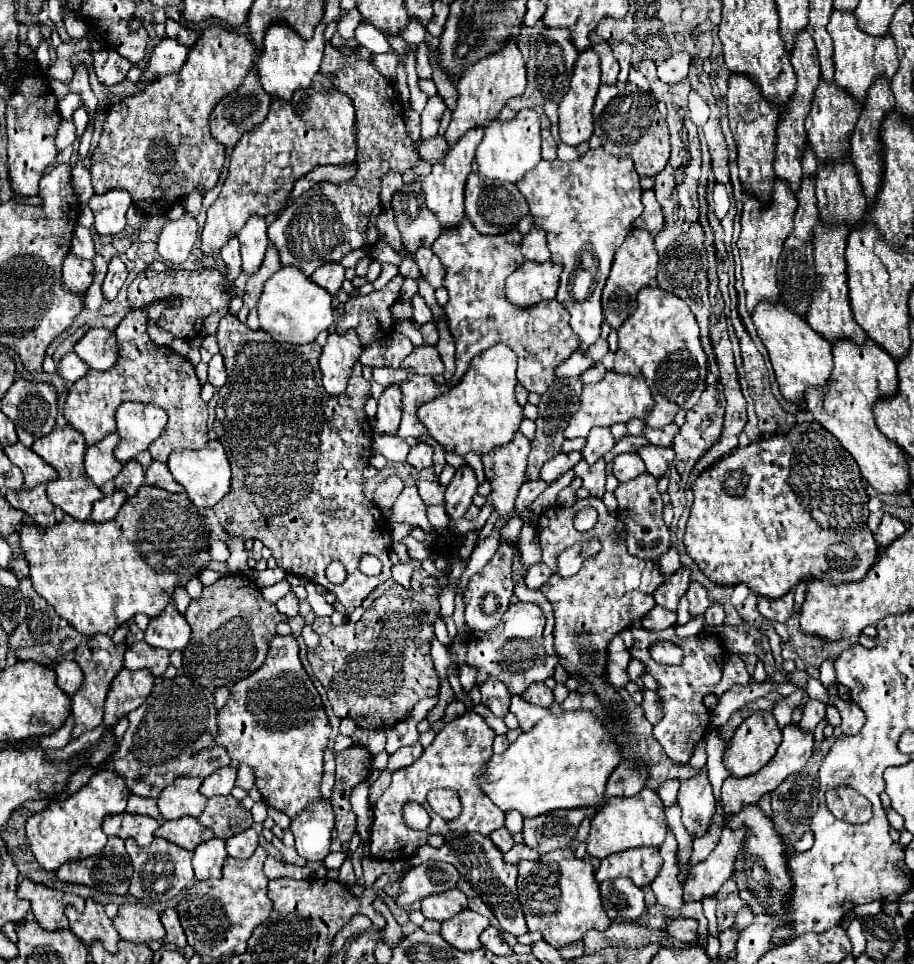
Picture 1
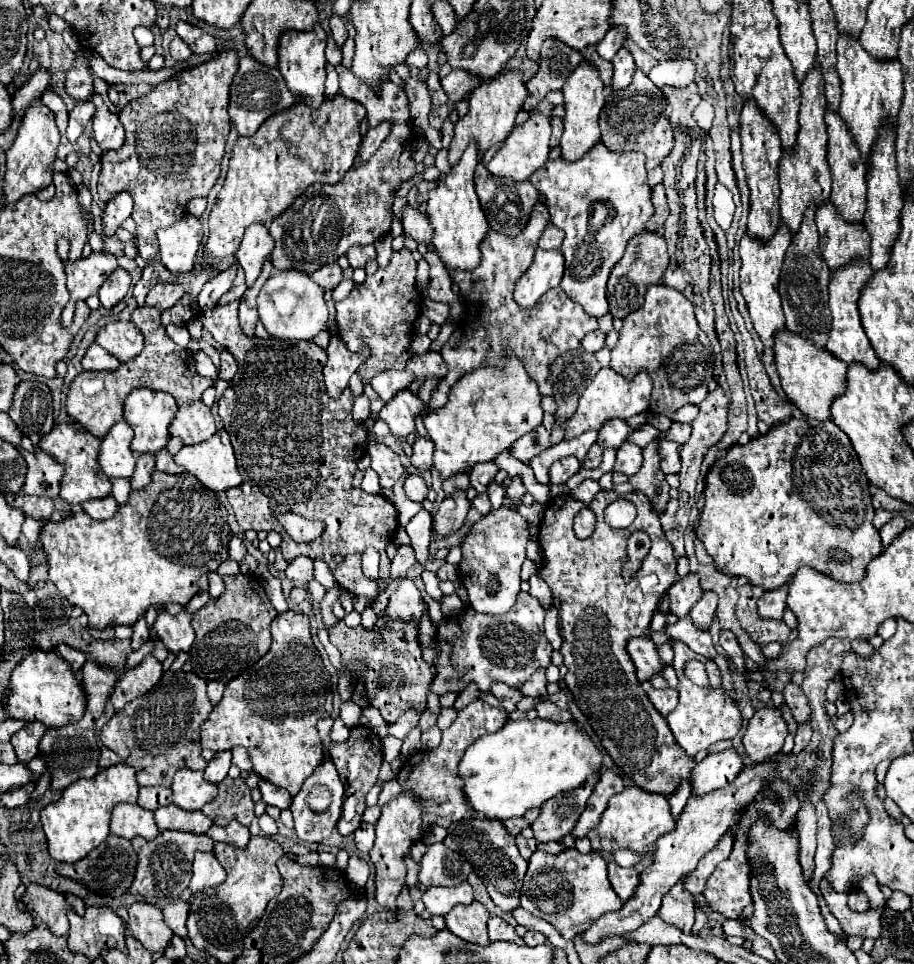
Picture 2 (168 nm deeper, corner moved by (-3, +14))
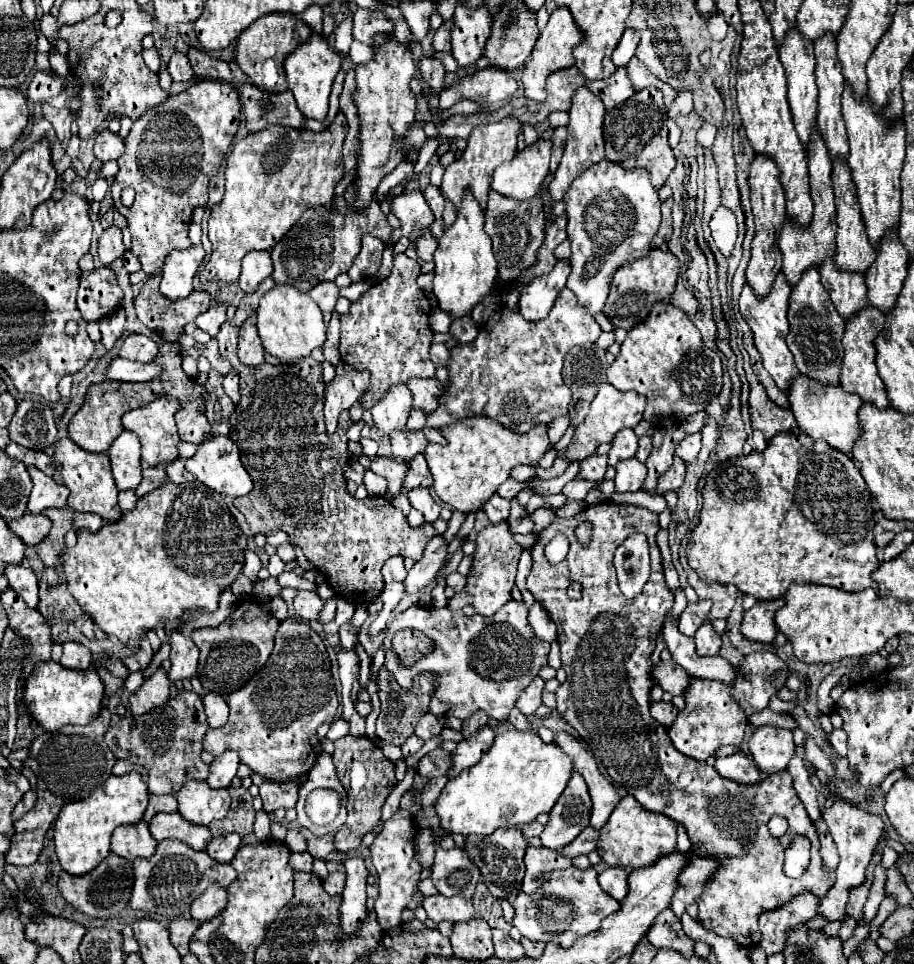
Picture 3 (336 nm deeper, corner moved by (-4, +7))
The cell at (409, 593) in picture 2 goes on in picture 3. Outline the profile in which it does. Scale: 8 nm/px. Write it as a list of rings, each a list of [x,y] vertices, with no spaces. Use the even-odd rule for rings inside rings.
[[[511,599],[493,617],[467,617],[463,611],[451,611],[447,607],[435,609],[413,605],[393,617],[385,631],[383,649],[385,669],[404,690],[412,688],[417,669],[429,667],[429,671],[439,673],[441,679],[429,703],[429,713],[435,717],[453,715],[465,721],[475,711],[485,711],[497,721],[507,721],[521,691],[537,677],[539,669],[547,665],[549,643],[535,637],[533,627],[527,621],[525,603]],[[399,629],[419,629],[435,641],[435,649],[409,671],[399,665],[397,655],[391,651],[391,639]]]

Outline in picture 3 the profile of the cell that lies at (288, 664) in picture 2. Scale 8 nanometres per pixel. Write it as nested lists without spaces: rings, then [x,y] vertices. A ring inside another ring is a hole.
[[[285,619],[275,633],[275,647],[265,667],[245,687],[227,695],[225,699],[231,709],[229,721],[221,729],[207,731],[203,739],[205,751],[217,757],[227,749],[233,749],[239,753],[241,763],[245,763],[251,771],[271,781],[289,781],[299,775],[305,775],[321,753],[321,745],[315,737],[317,727],[321,723],[335,721],[337,707],[339,707],[339,699],[331,675],[331,661],[325,651],[325,643],[321,635],[315,629],[311,629],[307,623],[301,623],[301,619]]]

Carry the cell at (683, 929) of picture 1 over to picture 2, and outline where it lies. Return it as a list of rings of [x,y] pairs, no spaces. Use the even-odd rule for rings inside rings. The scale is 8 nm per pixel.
[[[682,876],[682,880],[664,896],[658,916],[690,934],[694,926],[694,896],[684,890],[684,878],[686,876]]]

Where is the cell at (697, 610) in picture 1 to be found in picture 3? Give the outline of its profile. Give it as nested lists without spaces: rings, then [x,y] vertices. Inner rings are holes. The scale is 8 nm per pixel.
[[[705,621],[703,627],[697,629],[695,643],[697,643],[697,655],[699,657],[711,657],[711,655],[717,655],[719,653],[721,637],[715,633],[711,621]]]

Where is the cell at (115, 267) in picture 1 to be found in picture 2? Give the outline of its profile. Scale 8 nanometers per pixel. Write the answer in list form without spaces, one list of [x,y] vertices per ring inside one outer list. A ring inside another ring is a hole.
[[[116,268],[114,276],[106,278],[106,282],[100,288],[100,304],[104,308],[112,308],[118,304],[130,288],[130,274],[124,268]]]

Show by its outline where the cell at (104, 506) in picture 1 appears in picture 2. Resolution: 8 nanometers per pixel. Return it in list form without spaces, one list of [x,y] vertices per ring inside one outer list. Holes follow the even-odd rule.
[[[110,496],[106,498],[98,498],[98,500],[88,500],[86,504],[82,504],[82,510],[92,516],[94,520],[106,520],[106,518],[112,518],[118,510],[118,502]]]

